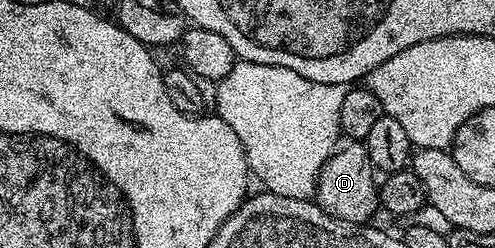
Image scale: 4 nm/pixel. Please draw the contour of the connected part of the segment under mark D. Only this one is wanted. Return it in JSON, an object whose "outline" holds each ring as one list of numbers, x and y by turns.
{"outline":[[348,143,345,145,335,150,322,167,315,183,314,201,322,211,332,216,334,220,364,225,373,220,371,218,380,207,376,169,371,164,365,144]]}

